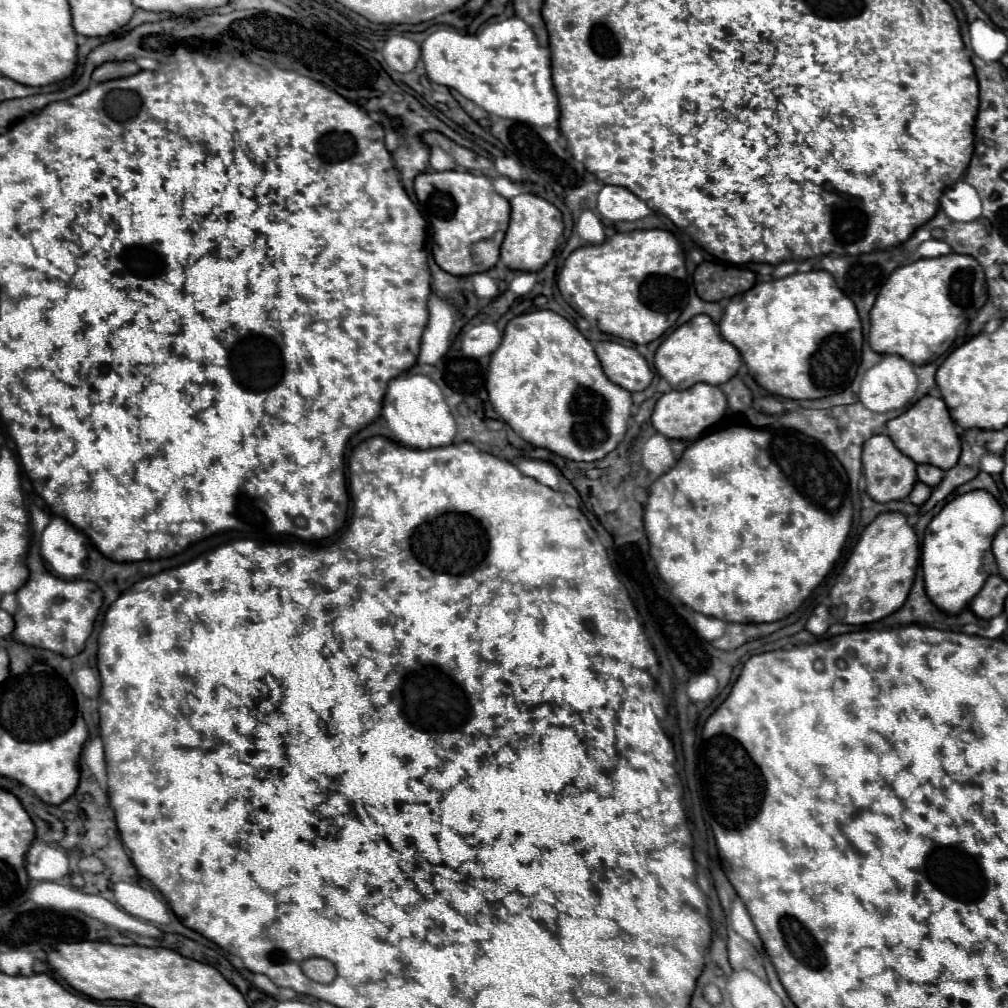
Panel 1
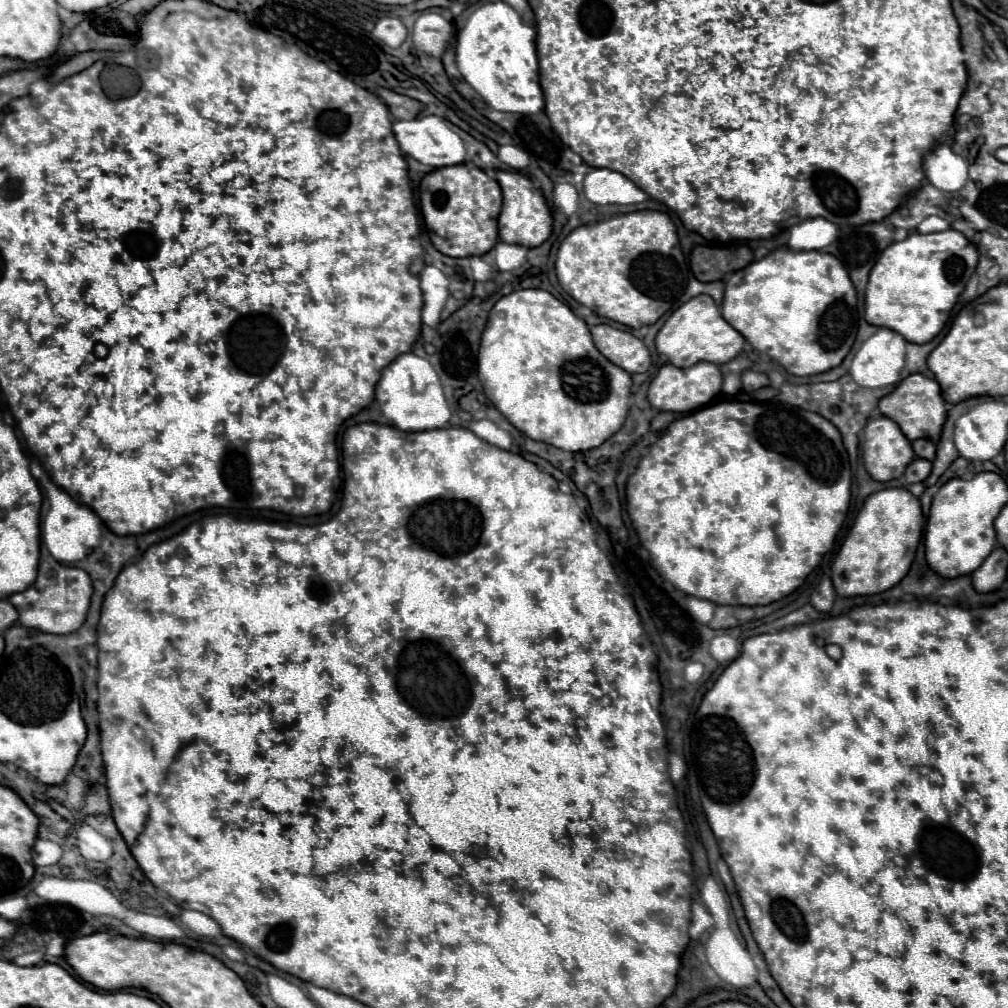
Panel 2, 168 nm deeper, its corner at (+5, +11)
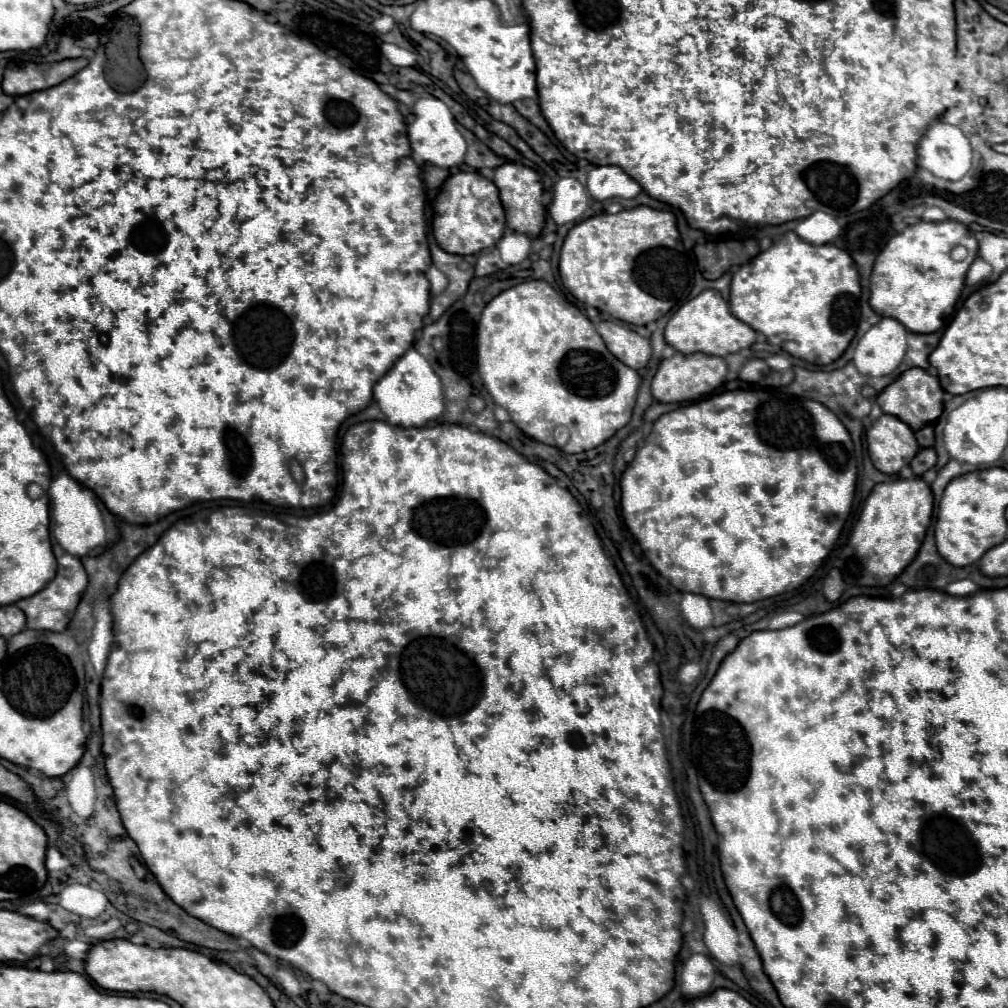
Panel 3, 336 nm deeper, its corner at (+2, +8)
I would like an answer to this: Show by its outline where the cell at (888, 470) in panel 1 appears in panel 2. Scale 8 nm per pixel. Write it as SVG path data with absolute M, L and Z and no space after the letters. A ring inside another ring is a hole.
M883 415L869 419L861 437L861 451L867 473L881 483L899 479L915 459L911 441L901 435L897 423Z

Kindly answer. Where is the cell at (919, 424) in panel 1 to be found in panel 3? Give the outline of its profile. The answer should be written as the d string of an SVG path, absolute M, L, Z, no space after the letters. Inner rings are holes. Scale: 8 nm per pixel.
M910 368L906 372L902 372L892 384L888 384L880 394L878 394L878 404L886 414L892 414L896 418L900 418L902 422L906 422L912 430L922 428L924 424L932 424L936 422L936 418L942 414L942 406L944 406L944 390L938 382L936 376L928 374L922 368Z

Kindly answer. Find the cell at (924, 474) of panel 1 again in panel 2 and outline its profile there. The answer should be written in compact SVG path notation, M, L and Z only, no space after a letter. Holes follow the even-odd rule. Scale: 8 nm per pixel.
M917 439L911 443L913 445L913 451L919 459L927 459L927 461L933 461L933 455L935 455L935 443L929 441L929 439Z

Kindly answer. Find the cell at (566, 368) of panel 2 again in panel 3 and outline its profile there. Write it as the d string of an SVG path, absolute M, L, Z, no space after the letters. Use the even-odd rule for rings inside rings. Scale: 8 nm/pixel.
M528 280L516 284L486 304L478 322L476 352L478 372L492 400L506 408L512 416L512 422L538 442L554 444L554 430L564 426L568 428L570 438L562 450L584 452L606 442L630 422L640 386L638 372L612 356L588 316L562 298L546 280Z

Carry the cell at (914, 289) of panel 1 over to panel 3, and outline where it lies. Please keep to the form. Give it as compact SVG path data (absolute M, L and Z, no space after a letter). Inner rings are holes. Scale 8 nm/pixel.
M958 220L942 222L916 222L906 226L900 234L894 234L888 244L880 250L872 276L870 276L870 306L880 314L892 314L898 322L904 322L910 332L930 334L944 326L944 320L954 312L954 304L960 298L966 272L978 256L978 242L974 234Z

